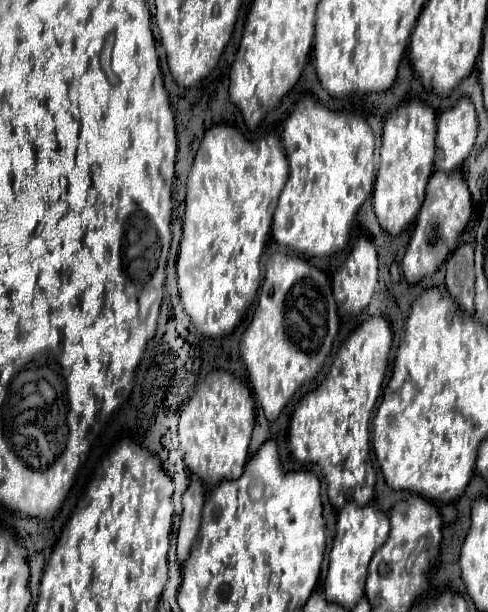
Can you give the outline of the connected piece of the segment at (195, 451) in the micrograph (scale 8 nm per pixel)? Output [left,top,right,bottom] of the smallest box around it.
[178,372,254,488]

